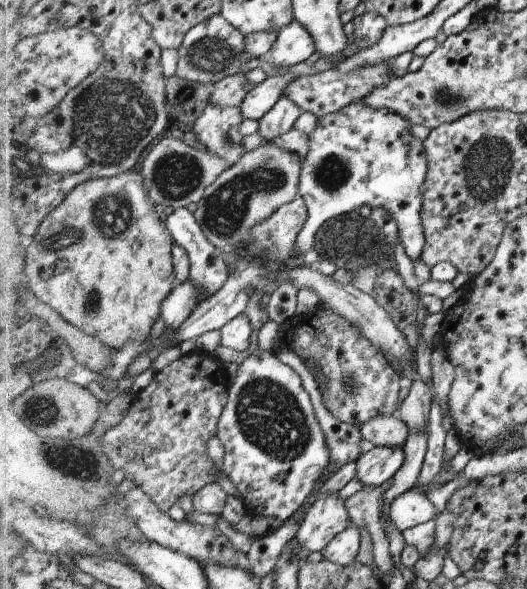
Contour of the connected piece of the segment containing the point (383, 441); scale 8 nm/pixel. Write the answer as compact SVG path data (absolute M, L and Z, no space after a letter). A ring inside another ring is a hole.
M378 415L360 427L362 438L375 446L403 447L408 439L408 426L394 415Z

